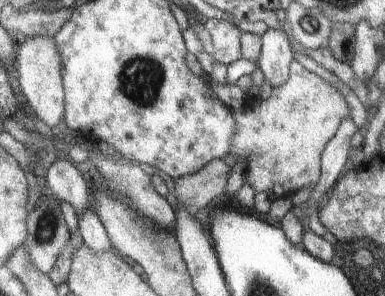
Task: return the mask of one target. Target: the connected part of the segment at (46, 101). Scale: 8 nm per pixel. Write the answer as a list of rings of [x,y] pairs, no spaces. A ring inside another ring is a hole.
[[[38,35],[22,39],[17,52],[17,63],[23,99],[28,101],[45,124],[52,128],[62,124],[67,118],[67,87],[63,73],[63,54],[57,38]]]

